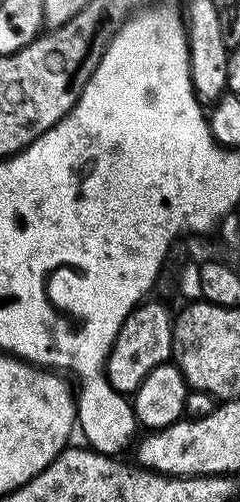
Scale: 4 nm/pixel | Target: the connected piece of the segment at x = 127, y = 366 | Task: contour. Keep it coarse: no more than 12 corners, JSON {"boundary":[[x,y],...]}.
{"boundary":[[143,302],[106,358],[106,379],[133,393],[174,349],[174,319]]}

